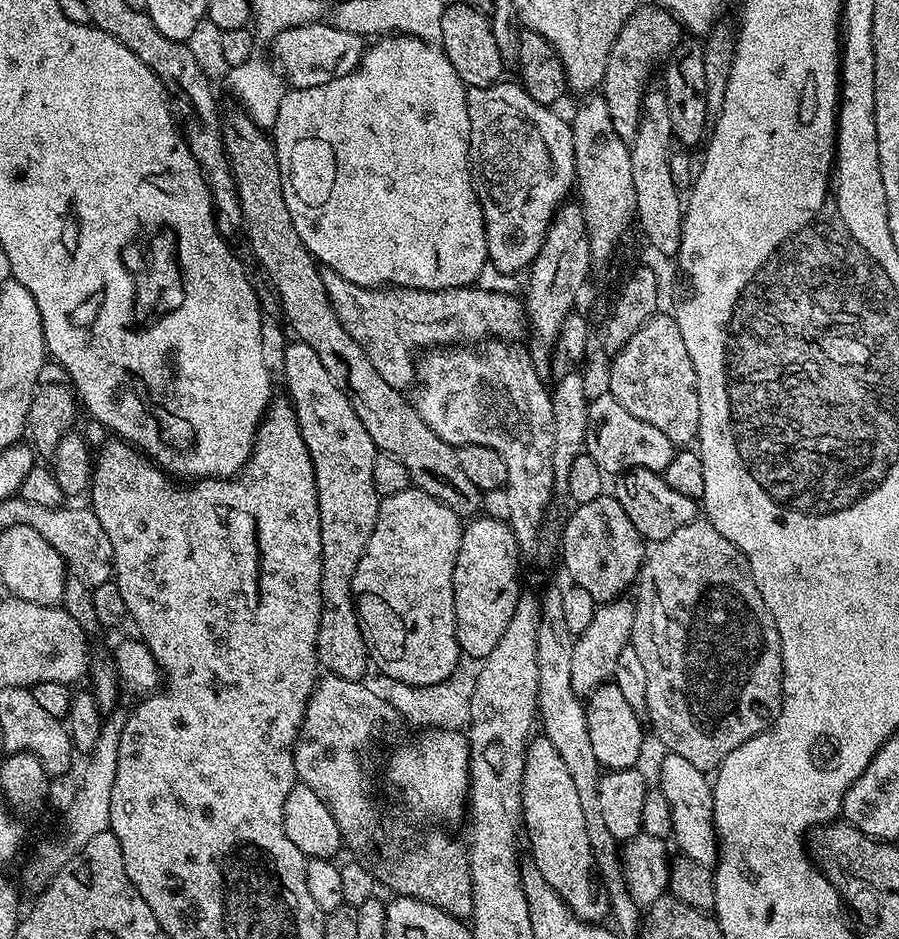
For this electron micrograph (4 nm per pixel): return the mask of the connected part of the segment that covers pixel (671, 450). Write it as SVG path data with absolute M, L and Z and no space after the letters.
M601 392L601 396L593 395L588 401L588 429L584 439L584 452L587 456L594 458L594 462L598 462L605 474L623 474L631 468L645 468L651 472L664 473L666 466L670 466L670 462L676 457L677 445L672 444L670 438L666 438L666 434L658 430L658 426L650 426L650 422L642 422L642 418L634 418L634 414L630 414L626 406L619 404L611 392Z

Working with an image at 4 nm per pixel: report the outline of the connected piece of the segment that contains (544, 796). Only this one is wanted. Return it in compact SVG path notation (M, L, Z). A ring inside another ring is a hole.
M542 734L533 735L528 741L528 753L524 756L522 774L522 806L524 807L522 828L526 833L526 840L528 836L529 846L532 847L531 863L538 866L542 878L550 882L552 889L579 920L603 921L603 916L605 919L609 911L608 896L603 890L601 881L594 875L592 847L590 838L586 834L586 818L582 814L582 802L575 793L574 782L571 781L562 758L558 758L558 752Z

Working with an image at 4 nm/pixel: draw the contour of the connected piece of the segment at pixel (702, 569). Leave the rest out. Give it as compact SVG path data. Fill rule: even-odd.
M697 518L697 519L695 519L695 520L693 520L693 521L692 521L692 523L690 523L690 524L687 524L687 525L686 525L686 526L682 526L682 527L681 527L681 528L679 528L679 529L678 529L678 530L674 530L674 534L670 534L670 538L666 538L666 539L665 539L665 540L661 540L661 541L659 541L659 543L657 543L657 544L656 544L656 545L655 545L655 547L653 547L653 548L656 548L656 549L654 549L654 550L653 550L653 552L652 552L652 549L651 549L651 551L649 551L649 552L648 552L648 553L647 553L647 556L646 556L646 559L645 559L645 561L644 561L644 564L643 564L643 565L642 565L642 567L641 567L641 568L640 568L640 575L639 575L639 577L638 577L638 579L637 579L637 581L636 581L636 583L635 583L635 585L634 585L634 593L635 593L635 592L636 592L636 596L635 596L635 595L634 595L634 603L635 603L635 605L636 605L636 613L635 613L635 614L634 614L634 626L633 626L633 627L632 627L632 639L631 639L631 641L630 641L630 647L631 647L631 648L633 648L633 649L634 649L634 650L638 650L638 655L639 655L639 657L640 657L640 660L641 660L641 662L642 662L642 666L643 666L643 667L644 667L644 668L645 668L645 670L646 670L646 706L647 706L647 707L648 707L648 715L647 715L647 717L646 717L646 720L647 720L647 723L648 723L648 724L649 724L649 725L650 725L650 728L651 728L651 724L650 724L650 723L652 723L652 728L653 728L653 730L654 730L654 731L656 731L656 736L657 736L657 738L658 738L658 739L660 739L660 740L661 740L661 742L662 742L662 743L664 743L664 744L665 744L665 746L666 746L666 747L664 747L664 748L665 748L665 749L667 749L667 751L668 751L668 752L669 752L669 753L672 753L672 754L674 754L674 755L681 755L681 756L683 756L683 757L684 757L684 758L686 758L686 760L687 760L687 761L689 761L689 762L690 762L690 764L691 764L691 765L693 765L693 766L696 766L696 767L698 767L698 768L700 768L700 769L703 769L703 770L715 770L715 769L717 769L717 768L719 768L719 767L720 767L720 764L721 764L721 763L722 763L722 761L724 761L724 759L725 759L725 758L727 758L727 756L729 756L729 754L730 754L730 753L731 753L731 752L733 752L733 751L734 751L734 750L738 750L738 746L742 746L742 745L743 745L743 744L745 744L745 743L746 743L746 742L747 742L747 740L749 740L749 739L750 739L750 738L754 738L754 737L755 737L755 736L757 736L757 734L759 734L759 732L766 732L766 731L768 731L768 729L769 729L769 728L771 728L771 727L772 727L772 724L773 724L773 723L774 723L774 722L775 722L775 720L776 720L776 719L777 719L777 718L778 718L778 714L779 714L779 713L780 713L780 707L781 707L781 706L782 706L782 698L783 698L783 697L784 697L784 663L783 663L783 662L782 662L782 646L781 646L781 645L780 645L780 639L779 639L779 638L778 638L778 626L774 626L774 618L773 618L773 617L772 617L772 615L771 615L771 614L770 614L770 610L766 610L766 602L762 602L762 594L758 594L758 586L754 586L754 578L753 578L753 577L752 577L752 575L751 575L751 574L750 574L750 570L749 570L749 569L748 569L748 560L747 560L747 559L746 559L746 557L744 557L744 555L743 555L743 554L741 554L741 552L740 552L740 551L739 551L739 550L738 550L738 546L734 546L734 542L730 542L730 541L729 541L729 540L727 540L727 539L726 539L726 538L722 538L722 534L718 534L718 530L714 530L714 526L713 526L713 525L712 525L712 524L709 524L709 523L708 523L708 521L707 521L707 519L704 519L704 518Z

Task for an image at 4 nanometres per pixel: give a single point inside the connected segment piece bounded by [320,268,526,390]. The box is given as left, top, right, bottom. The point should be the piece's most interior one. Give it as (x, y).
(390, 322)

